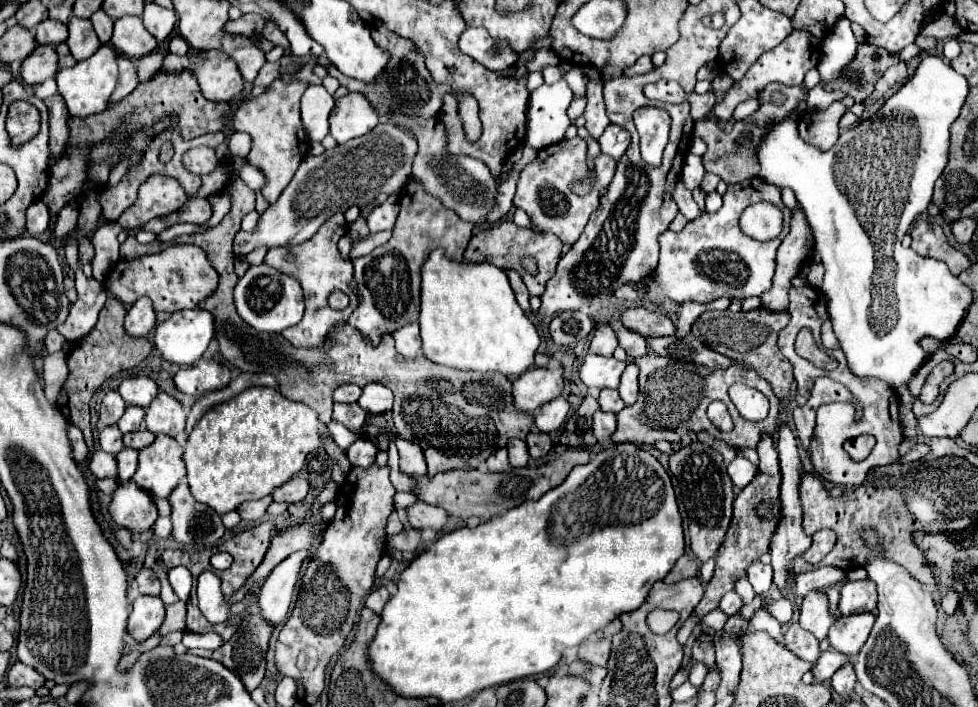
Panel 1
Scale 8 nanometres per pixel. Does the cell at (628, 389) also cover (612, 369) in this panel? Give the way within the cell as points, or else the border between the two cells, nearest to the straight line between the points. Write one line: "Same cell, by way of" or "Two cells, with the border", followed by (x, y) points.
Two cells, with the border (618, 389), (621, 377), (623, 376), (623, 373), (625, 372), (628, 363)

